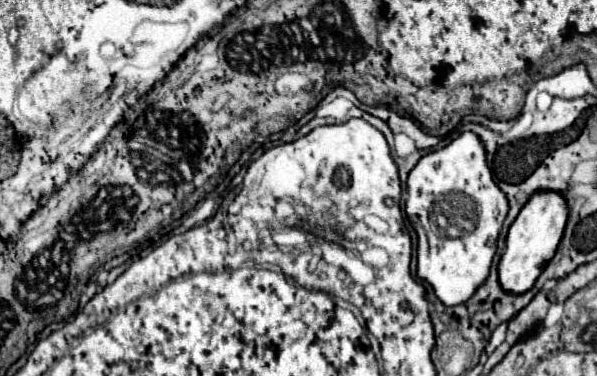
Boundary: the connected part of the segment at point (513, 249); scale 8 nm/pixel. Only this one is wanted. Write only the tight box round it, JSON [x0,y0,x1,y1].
[498,193,568,295]

